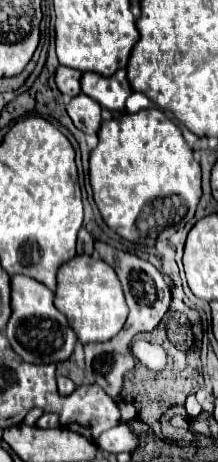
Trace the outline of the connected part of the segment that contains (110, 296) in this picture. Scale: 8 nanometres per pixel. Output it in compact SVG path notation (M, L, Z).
M88 254L74 256L58 270L58 288L54 306L68 318L70 326L74 328L82 344L106 342L114 338L122 330L128 316L128 306L122 294L120 280L116 278L116 272L102 258Z

